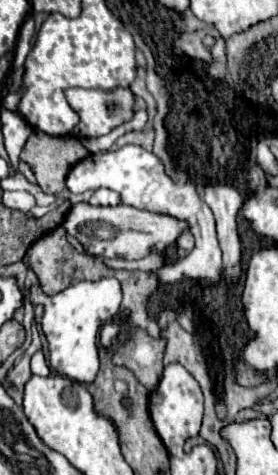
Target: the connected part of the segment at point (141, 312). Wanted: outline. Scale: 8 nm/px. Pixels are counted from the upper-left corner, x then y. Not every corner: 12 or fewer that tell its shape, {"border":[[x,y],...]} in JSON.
{"border":[[104,265],[104,277],[122,283],[126,321],[160,335],[148,317],[148,297],[158,287],[156,273],[114,271]]}

